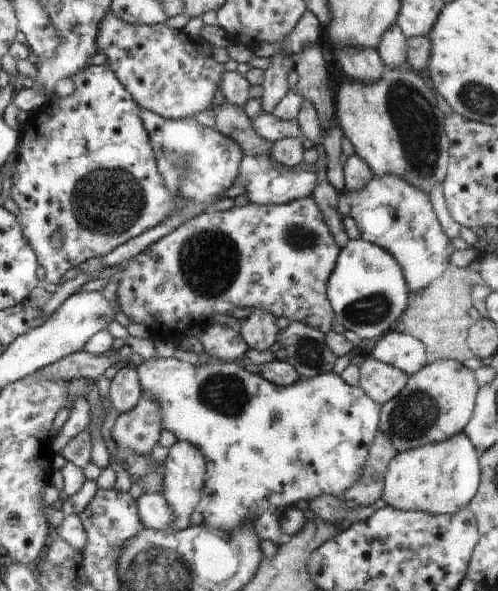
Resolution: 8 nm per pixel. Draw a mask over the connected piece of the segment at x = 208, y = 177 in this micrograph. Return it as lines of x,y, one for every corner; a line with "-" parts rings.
139,108
139,110
140,120
150,137
158,172
164,180
164,186
170,190
170,194
176,200
176,210
158,226
142,232
128,242
117,246
110,254
103,256
104,268
126,264
131,258
144,252
187,220
210,211
222,200
220,196
235,183
243,157
238,144
220,134
216,129
200,126
193,117
167,119
144,108

